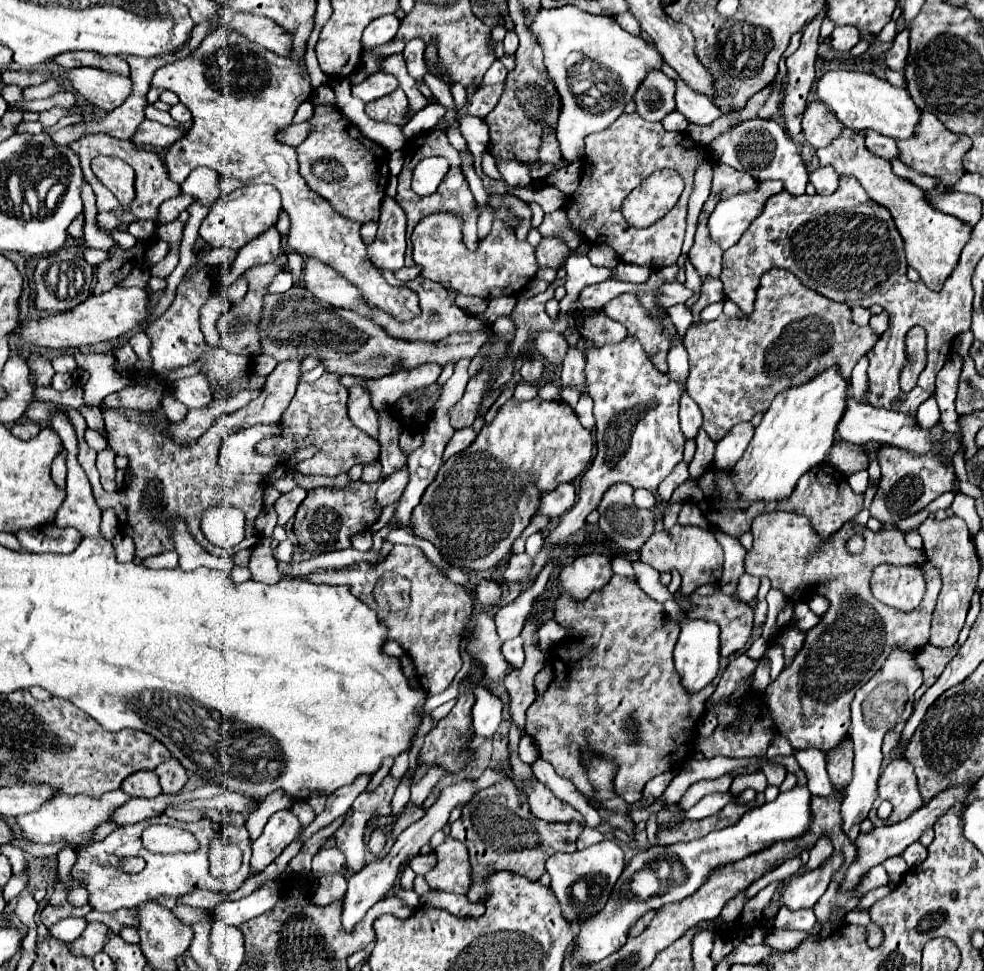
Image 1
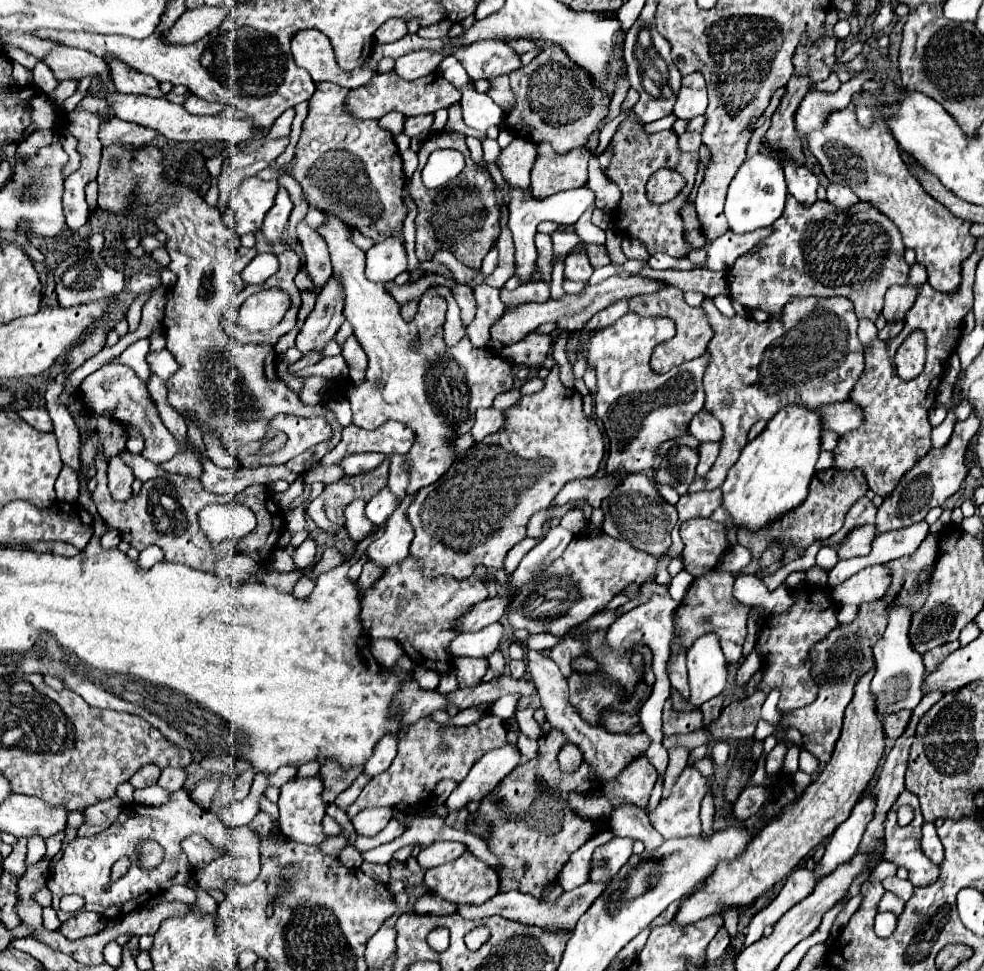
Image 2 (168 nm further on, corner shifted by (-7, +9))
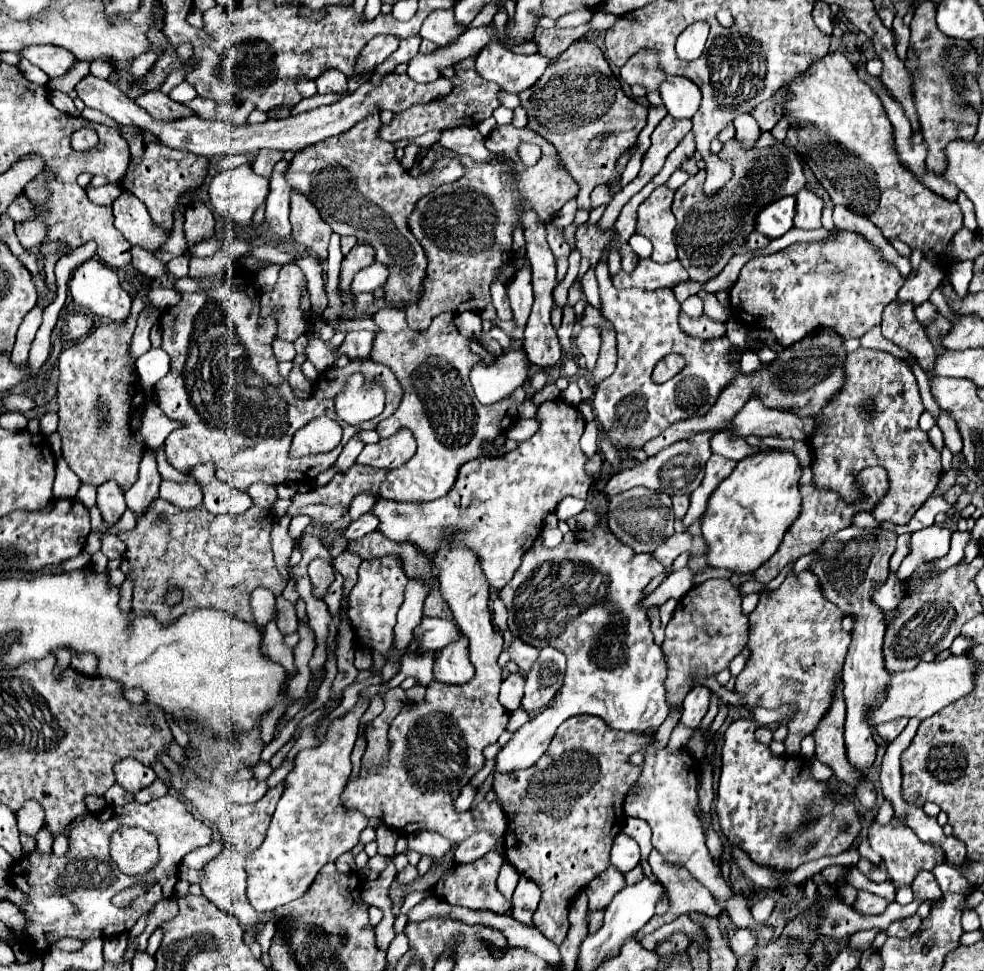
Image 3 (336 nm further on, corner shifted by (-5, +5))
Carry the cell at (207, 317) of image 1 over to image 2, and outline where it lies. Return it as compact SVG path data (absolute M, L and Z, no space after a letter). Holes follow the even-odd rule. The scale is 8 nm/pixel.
M280 187L278 195L276 195L276 203L266 214L261 227L265 238L270 243L281 239L292 212L292 207L294 205L288 197L288 191L284 187Z

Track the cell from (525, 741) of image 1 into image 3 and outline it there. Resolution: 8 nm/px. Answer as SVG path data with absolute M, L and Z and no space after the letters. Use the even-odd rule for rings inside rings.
M516 709L514 713L510 713L510 719L508 719L508 725L506 725L506 731L514 733L516 729L520 729L524 725L524 721L528 721L530 715L524 711L524 709Z

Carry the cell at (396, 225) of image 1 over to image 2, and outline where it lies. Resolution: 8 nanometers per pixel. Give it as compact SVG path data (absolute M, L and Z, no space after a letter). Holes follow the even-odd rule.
M386 237L366 251L366 277L370 281L392 281L406 271L406 247L400 237Z

